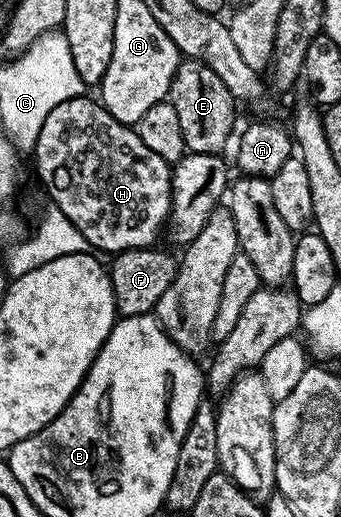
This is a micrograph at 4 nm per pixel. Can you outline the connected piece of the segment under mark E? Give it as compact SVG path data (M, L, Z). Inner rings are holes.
M182 59L178 62L178 70L170 84L168 100L172 107L176 107L176 116L180 119L180 131L184 131L184 143L187 150L192 153L217 153L223 152L226 140L235 132L234 96L220 83L220 75L212 71L199 61ZM234 129L234 130L233 130Z

